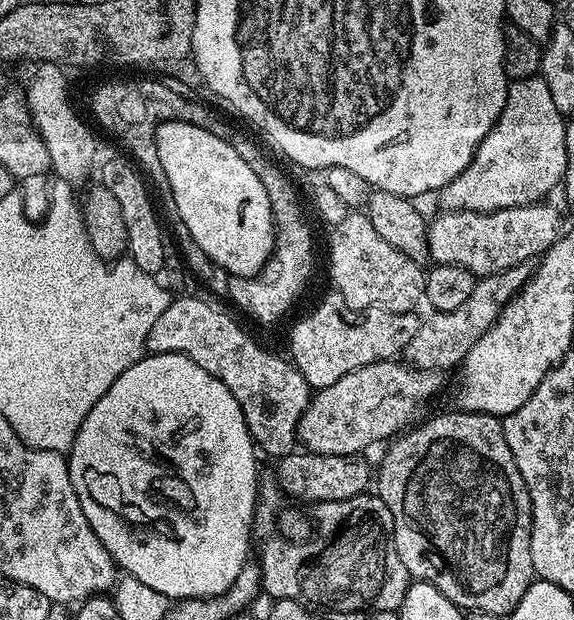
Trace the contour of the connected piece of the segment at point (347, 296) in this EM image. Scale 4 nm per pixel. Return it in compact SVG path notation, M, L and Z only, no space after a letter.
M350 211L347 215L347 219L343 219L343 223L339 223L338 225L332 226L331 232L333 233L329 237L329 277L331 280L333 280L332 288L336 290L336 292L339 292L343 295L343 299L345 302L351 306L353 309L386 309L387 311L391 311L392 313L411 313L414 312L418 307L417 304L422 304L424 295L425 295L425 274L426 270L422 268L422 266L417 265L414 261L411 259L407 259L407 255L403 255L403 251L395 251L395 247L391 247L391 243L387 243L387 239L383 239L383 235L379 235L379 231L375 231L375 227L371 223L371 219L367 216L365 216L364 212L361 211Z

